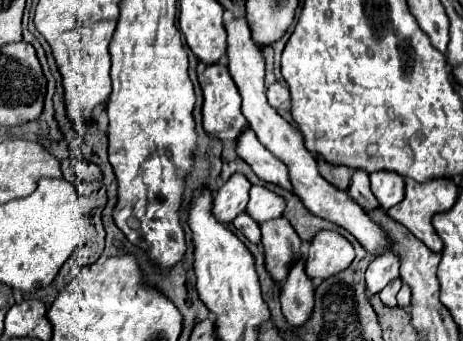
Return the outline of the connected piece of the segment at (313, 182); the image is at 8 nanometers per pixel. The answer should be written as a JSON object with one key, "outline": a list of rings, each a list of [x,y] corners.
{"outline":[[[235,18],[233,22],[225,24],[227,28],[227,68],[241,92],[243,98],[243,116],[249,124],[249,128],[257,134],[259,142],[265,144],[273,156],[277,156],[281,162],[287,164],[289,168],[289,180],[291,186],[295,190],[295,194],[303,200],[303,204],[307,206],[307,210],[311,210],[315,216],[327,218],[331,222],[335,222],[337,226],[349,230],[361,244],[365,250],[379,254],[383,250],[389,248],[389,238],[383,234],[383,230],[377,230],[379,226],[375,222],[369,220],[369,216],[365,214],[365,210],[361,206],[357,206],[357,202],[353,198],[349,198],[349,194],[337,186],[331,186],[317,168],[317,160],[315,156],[305,148],[303,136],[301,132],[291,126],[273,106],[269,106],[267,96],[265,96],[265,58],[261,48],[253,42],[251,38],[251,28],[247,22],[241,22],[241,18]]]}

